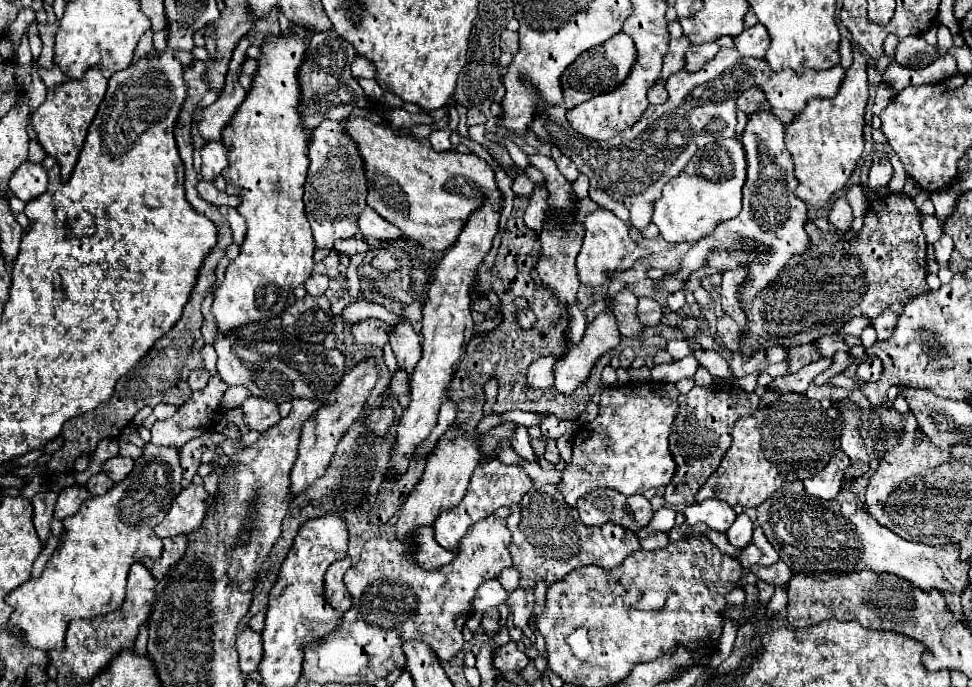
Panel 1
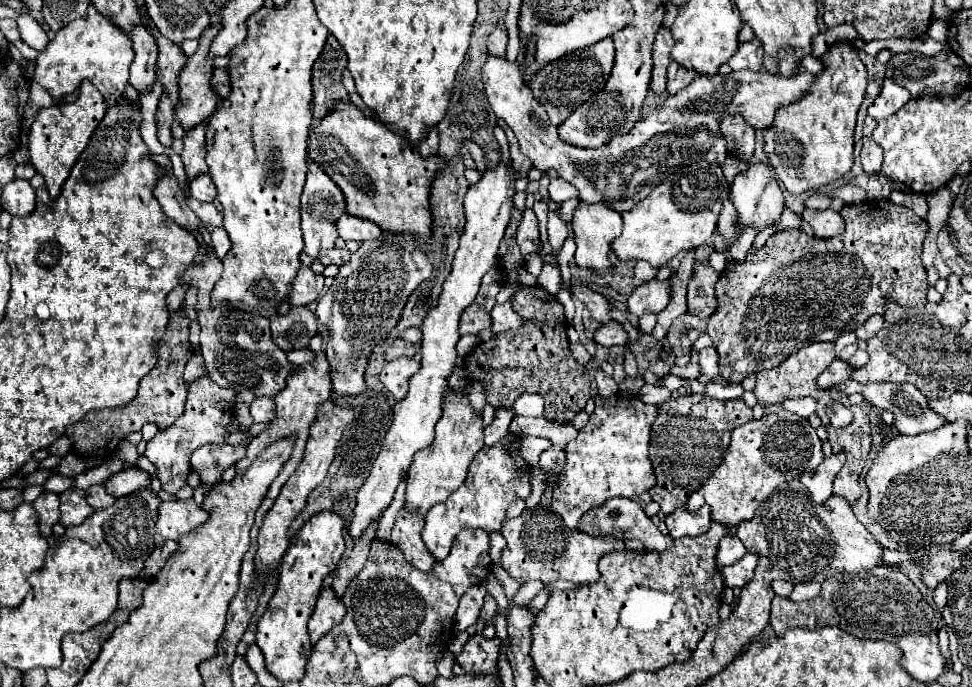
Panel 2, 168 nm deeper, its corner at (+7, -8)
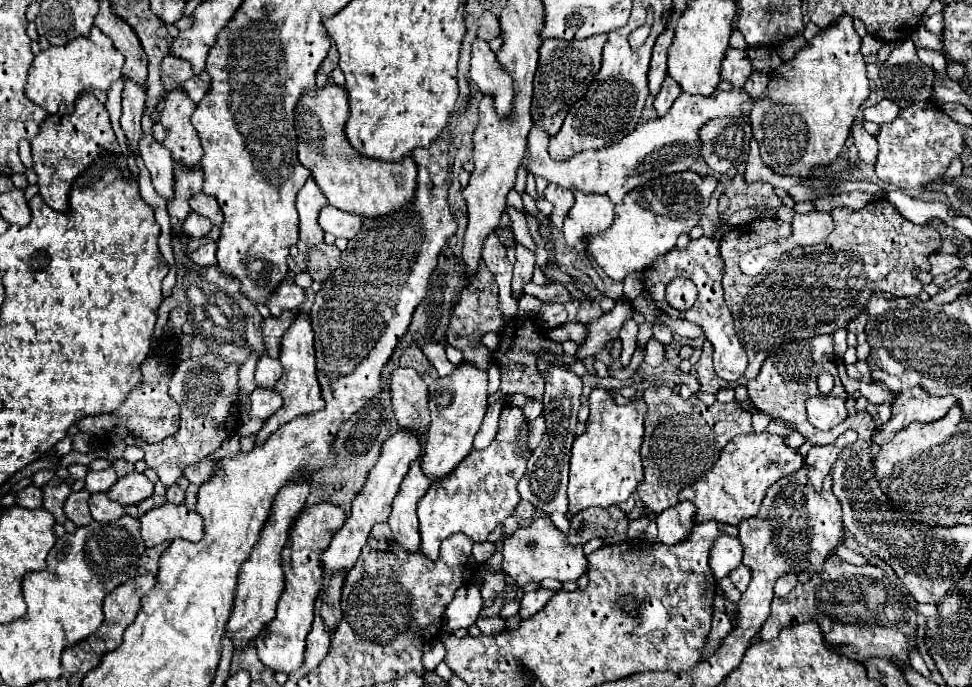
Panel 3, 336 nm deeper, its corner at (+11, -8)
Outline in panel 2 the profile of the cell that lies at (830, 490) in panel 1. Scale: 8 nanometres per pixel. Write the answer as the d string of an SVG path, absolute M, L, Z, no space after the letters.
M844 452L826 456L818 468L800 476L800 482L810 490L810 496L814 502L822 504L832 496L832 482L834 482L834 476L844 466L844 460L846 460Z

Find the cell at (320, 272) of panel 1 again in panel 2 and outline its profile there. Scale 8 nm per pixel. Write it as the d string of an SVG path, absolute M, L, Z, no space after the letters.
M300 266L298 276L292 282L292 290L288 294L290 306L310 306L314 304L324 288L324 278L314 274L308 266Z

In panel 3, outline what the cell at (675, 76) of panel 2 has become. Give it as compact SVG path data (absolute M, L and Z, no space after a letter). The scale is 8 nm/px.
M666 76L664 82L662 82L662 90L658 92L658 96L656 96L656 100L654 100L654 108L656 108L658 116L664 116L664 114L668 112L668 108L670 108L672 102L680 96L680 92L682 92L682 88L676 86L670 76Z

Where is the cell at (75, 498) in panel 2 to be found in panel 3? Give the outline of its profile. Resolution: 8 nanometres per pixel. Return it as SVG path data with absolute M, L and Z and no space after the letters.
M80 490L80 492L72 492L64 502L64 512L68 520L72 520L76 526L86 526L92 522L92 516L88 510L88 498L90 498L90 492Z

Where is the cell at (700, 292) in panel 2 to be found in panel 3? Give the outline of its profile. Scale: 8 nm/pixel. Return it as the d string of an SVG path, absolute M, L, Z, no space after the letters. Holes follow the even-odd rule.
M702 236L698 240L692 240L686 250L680 252L680 250L674 248L672 252L668 252L660 260L656 260L656 264L648 266L644 270L644 286L650 292L656 306L662 308L668 316L690 320L690 322L694 322L696 326L700 326L704 330L704 336L714 346L714 370L716 370L716 374L722 380L732 382L732 380L738 380L746 370L746 352L740 346L740 340L734 332L732 314L730 314L730 310L724 302L724 296L722 296L722 274L724 274L724 262L720 258L720 250L718 250L716 240ZM678 276L684 276L684 278L692 280L698 288L698 298L696 298L694 306L684 310L684 312L676 310L674 306L670 306L666 302L666 286L670 284L670 280L674 280Z

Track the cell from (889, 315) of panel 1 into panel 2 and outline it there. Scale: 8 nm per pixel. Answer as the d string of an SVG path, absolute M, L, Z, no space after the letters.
M880 314L870 316L864 324L856 329L855 334L858 339L868 340L868 338L872 338L882 328L882 324L884 324L884 318Z

